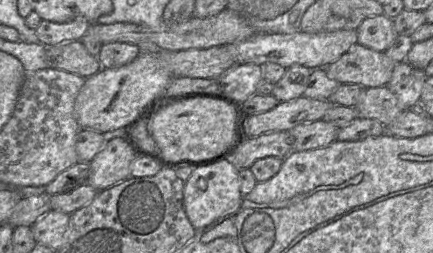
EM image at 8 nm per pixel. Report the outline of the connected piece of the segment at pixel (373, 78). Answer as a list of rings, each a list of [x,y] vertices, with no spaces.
[[[355,44],[325,70],[339,84],[357,84],[367,89],[387,86],[395,65],[384,52]]]

